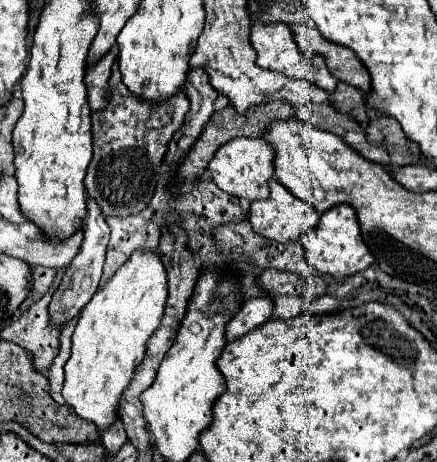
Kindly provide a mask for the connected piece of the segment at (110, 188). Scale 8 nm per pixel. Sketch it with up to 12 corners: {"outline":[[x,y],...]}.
{"outline":[[113,64],[85,188],[105,216],[153,198],[189,98],[151,106]]}

